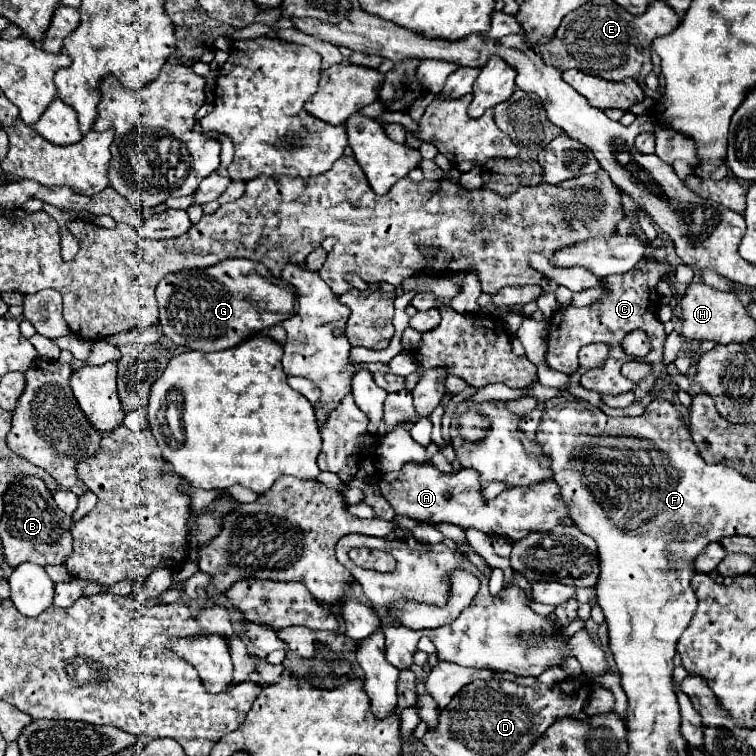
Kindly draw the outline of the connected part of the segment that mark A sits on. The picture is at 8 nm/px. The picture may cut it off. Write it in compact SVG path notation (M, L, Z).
M408 462L398 472L382 474L380 492L398 516L408 516L426 524L450 522L462 530L476 528L486 536L506 536L510 540L520 540L530 532L548 532L558 524L572 524L566 506L560 500L560 488L554 480L540 482L536 486L508 488L496 498L484 500L480 474L476 474L476 470L462 468L454 474L444 474L428 462Z

